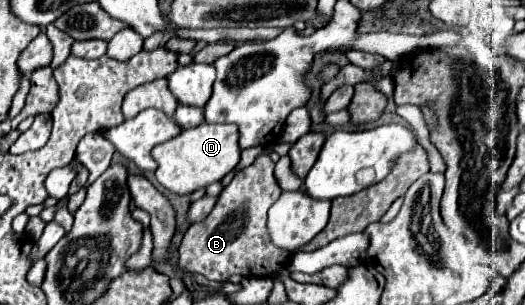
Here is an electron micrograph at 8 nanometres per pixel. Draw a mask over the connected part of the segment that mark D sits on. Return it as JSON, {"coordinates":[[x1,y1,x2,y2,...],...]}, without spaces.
{"coordinates":[[202,123,192,129,184,129,178,137,154,147,152,155,158,163,156,179,168,191,176,195,188,195,200,187,220,181,240,161,238,127,228,123]]}

